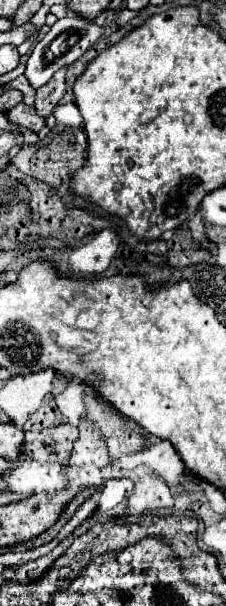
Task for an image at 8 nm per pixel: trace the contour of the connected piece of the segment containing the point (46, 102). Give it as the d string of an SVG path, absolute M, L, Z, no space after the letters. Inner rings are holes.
M59 69L49 81L47 85L43 85L41 89L37 89L35 95L35 111L41 117L47 117L53 113L53 107L63 99L65 95L65 69Z

